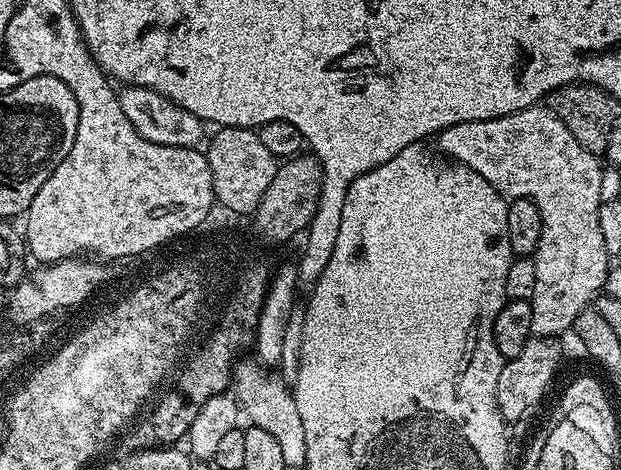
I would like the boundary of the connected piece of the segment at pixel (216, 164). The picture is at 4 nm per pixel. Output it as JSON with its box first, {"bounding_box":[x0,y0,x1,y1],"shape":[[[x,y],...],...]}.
{"bounding_box":[206,126,278,216],"shape":[[[221,126],[206,146],[212,192],[217,203],[236,214],[252,216],[274,180],[278,159],[262,144],[259,133],[247,126]]]}

